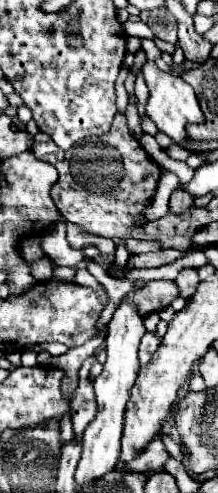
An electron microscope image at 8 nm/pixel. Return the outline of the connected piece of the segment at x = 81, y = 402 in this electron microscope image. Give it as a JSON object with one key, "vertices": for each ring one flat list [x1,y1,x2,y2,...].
{"vertices":[[89,356,83,362,83,366,79,370,79,388,75,390,75,396,71,400,71,416,73,416,73,430,75,430,75,434,81,434,85,430,85,426,97,414,97,402,95,402,93,382,87,378,89,368,93,366,93,362,95,362,93,356]]}

